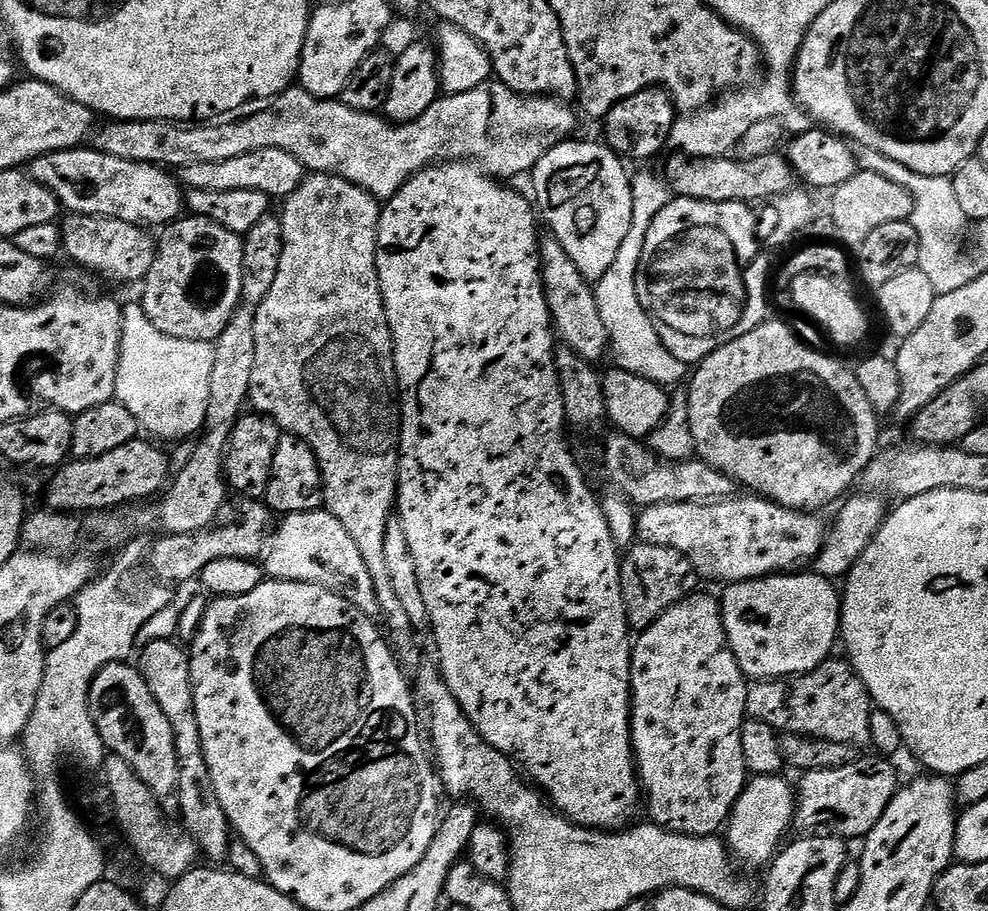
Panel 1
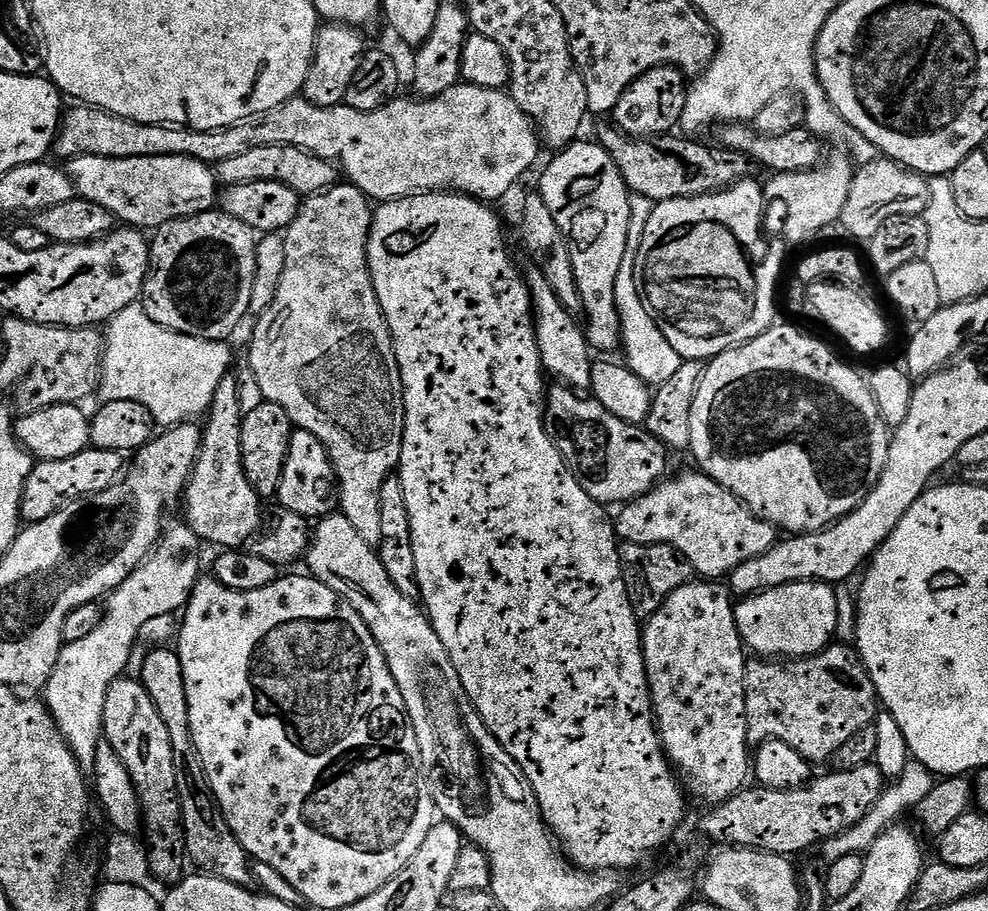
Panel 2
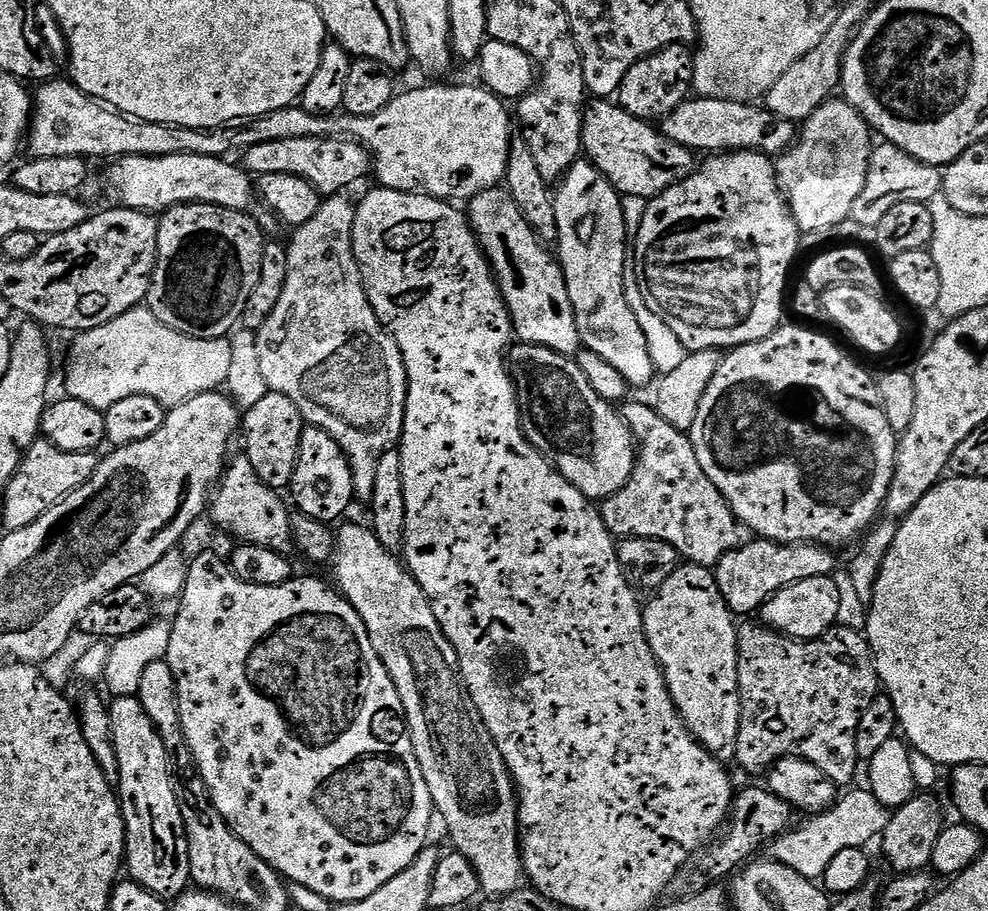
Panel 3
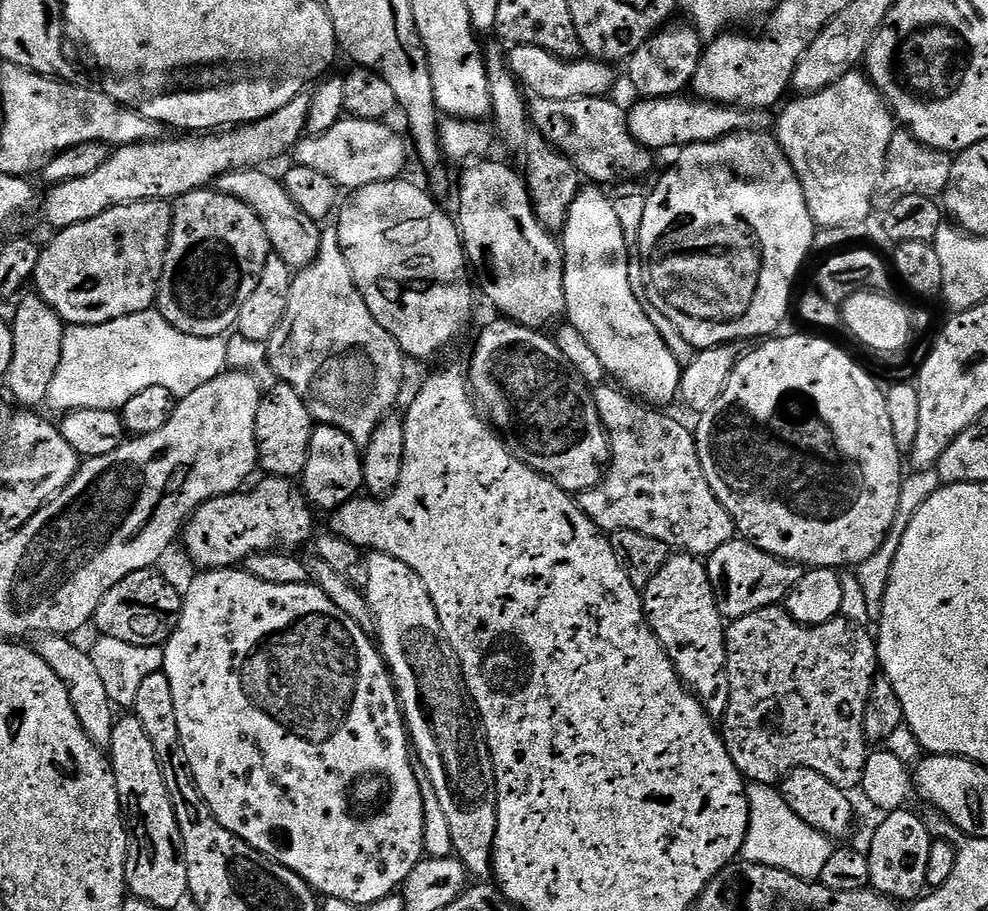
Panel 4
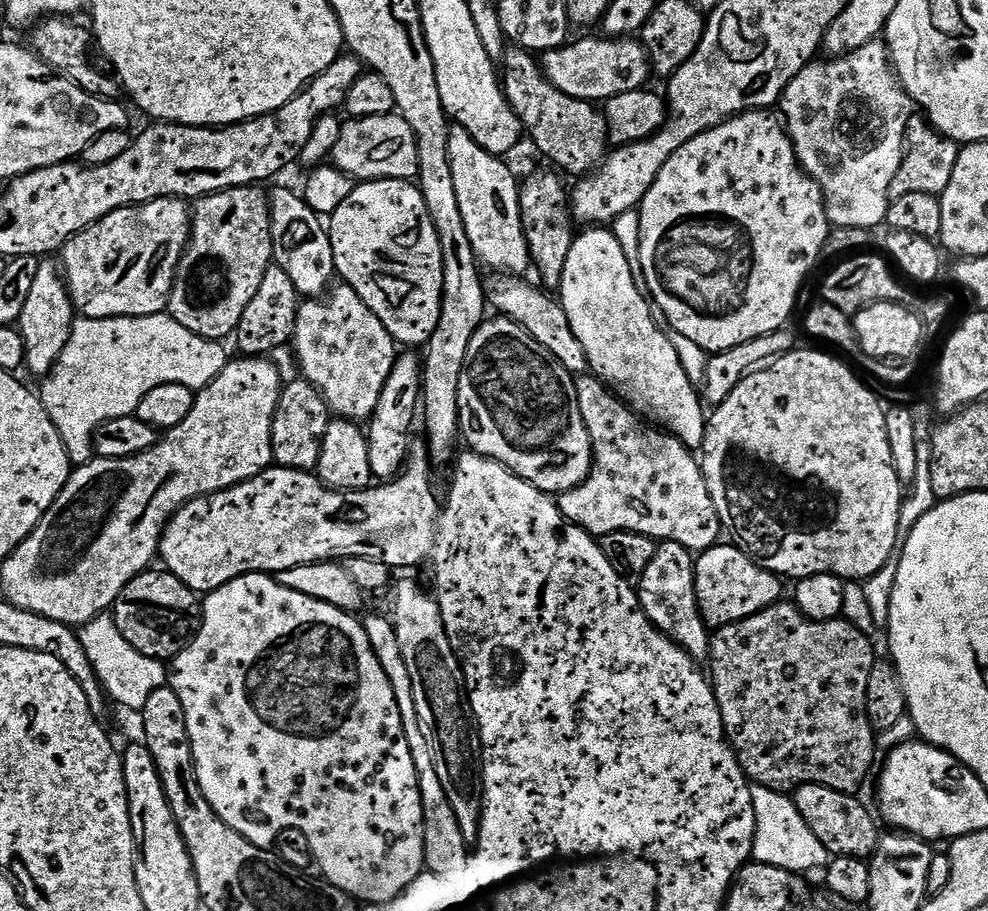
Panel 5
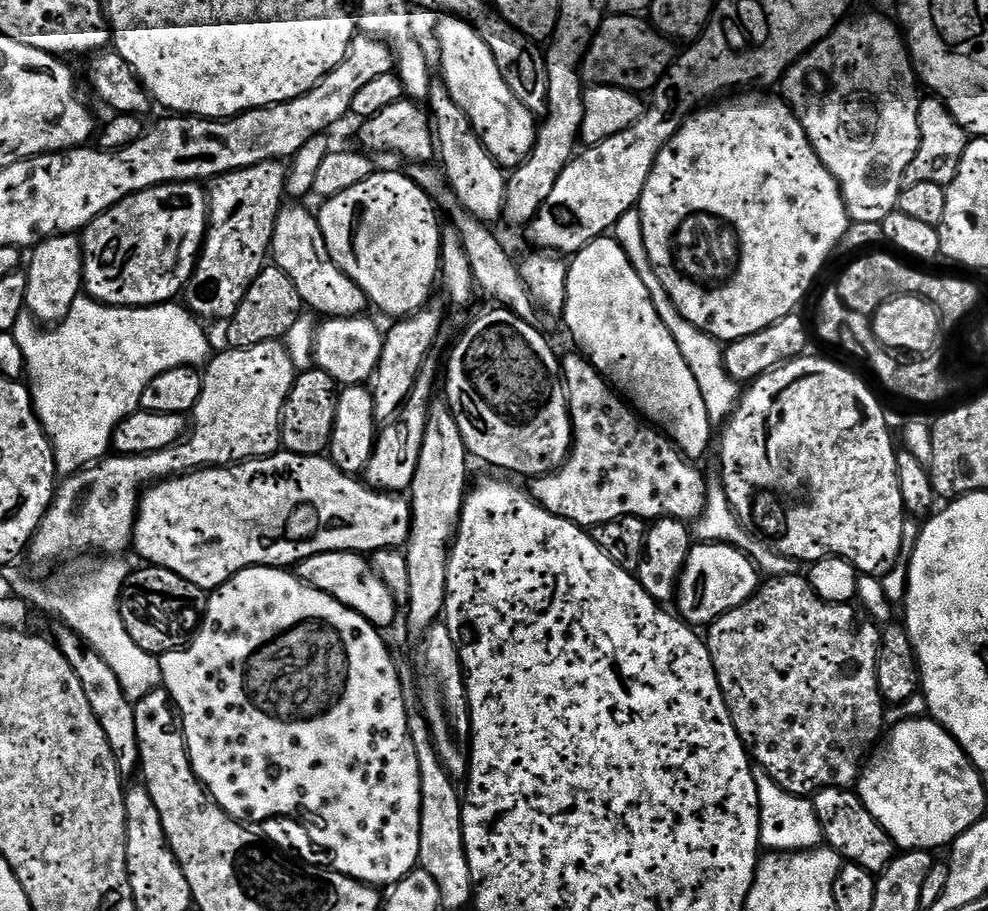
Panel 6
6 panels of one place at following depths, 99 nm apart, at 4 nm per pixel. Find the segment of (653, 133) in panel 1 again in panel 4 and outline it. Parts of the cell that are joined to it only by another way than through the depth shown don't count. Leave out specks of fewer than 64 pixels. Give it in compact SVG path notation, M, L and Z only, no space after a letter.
M672 22L661 28L649 40L642 42L642 46L638 46L638 50L634 50L634 54L628 57L628 80L637 92L637 97L649 100L679 96L691 85L706 44L691 23L676 23Z

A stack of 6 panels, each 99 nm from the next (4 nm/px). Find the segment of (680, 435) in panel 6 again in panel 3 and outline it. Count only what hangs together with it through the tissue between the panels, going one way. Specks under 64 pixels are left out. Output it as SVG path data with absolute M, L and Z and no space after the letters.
M578 162L560 181L554 199L558 214L558 259L566 278L566 290L570 290L570 302L574 306L581 345L594 350L598 358L606 358L606 362L610 362L610 366L614 366L614 370L618 370L618 374L622 374L630 386L651 385L657 370L650 358L650 346L646 346L646 334L642 334L642 326L638 326L638 318L634 318L634 310L630 310L630 302L626 302L624 259L630 256L630 238L622 218L620 193L593 164Z

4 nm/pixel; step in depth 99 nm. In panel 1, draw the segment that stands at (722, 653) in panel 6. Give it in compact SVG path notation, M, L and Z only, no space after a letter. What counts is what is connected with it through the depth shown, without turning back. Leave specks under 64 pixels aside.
M829 658L820 664L813 672L808 672L804 676L794 676L791 678L785 678L782 680L762 680L753 683L748 689L748 716L751 719L757 720L758 722L766 722L766 726L775 728L777 733L780 734L791 734L794 736L817 736L823 740L829 740L830 742L842 742L843 744L850 744L853 748L860 750L862 746L871 745L871 732L870 732L870 718L874 711L874 705L872 703L872 697L869 696L866 686L862 682L862 678L858 678L858 674L852 669L851 664L848 663L847 659L840 658Z

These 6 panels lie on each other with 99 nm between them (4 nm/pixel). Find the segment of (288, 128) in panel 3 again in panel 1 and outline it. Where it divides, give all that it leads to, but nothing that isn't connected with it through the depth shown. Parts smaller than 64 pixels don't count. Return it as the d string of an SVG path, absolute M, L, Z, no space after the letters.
M499 82L474 86L474 90L466 90L466 94L441 95L432 103L430 110L426 110L426 114L405 124L393 124L391 120L374 112L350 110L350 106L338 98L319 100L299 86L290 87L272 97L265 108L268 108L265 112L256 112L245 120L232 118L227 122L187 124L170 120L112 120L105 123L108 125L101 132L99 129L95 133L94 147L102 154L126 158L126 162L159 164L168 170L179 170L198 162L226 162L229 158L242 158L242 154L250 154L254 150L286 150L286 154L294 154L294 158L298 158L298 162L302 162L309 173L327 172L330 176L341 176L377 200L386 202L411 176L434 164L471 162L489 176L504 182L511 181L508 180L511 176L531 173L536 163L555 144L564 143L575 133L572 131L576 128L577 116L563 100L546 96L520 96Z

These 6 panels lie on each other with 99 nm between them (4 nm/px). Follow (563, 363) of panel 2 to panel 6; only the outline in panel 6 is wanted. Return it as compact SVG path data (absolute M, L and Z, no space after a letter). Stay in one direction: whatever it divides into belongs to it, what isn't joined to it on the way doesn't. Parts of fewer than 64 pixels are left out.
M433 82L426 101L430 111L430 123L434 133L434 144L438 149L438 160L442 171L448 177L448 184L458 202L474 218L485 222L499 221L504 211L505 169L496 163L496 159L486 150L486 146L472 129L470 118L450 98L443 82Z

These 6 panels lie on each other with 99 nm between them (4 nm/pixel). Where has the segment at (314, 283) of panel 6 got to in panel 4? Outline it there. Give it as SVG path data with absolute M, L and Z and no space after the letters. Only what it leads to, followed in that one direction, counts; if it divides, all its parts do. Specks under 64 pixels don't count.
M243 168L238 172L228 172L220 177L218 191L226 196L238 198L251 206L266 230L269 249L280 256L282 262L286 262L286 266L299 270L314 262L320 245L321 225L315 220L306 218L306 214L298 210L298 206L290 198L283 183L277 177L275 180L268 170Z

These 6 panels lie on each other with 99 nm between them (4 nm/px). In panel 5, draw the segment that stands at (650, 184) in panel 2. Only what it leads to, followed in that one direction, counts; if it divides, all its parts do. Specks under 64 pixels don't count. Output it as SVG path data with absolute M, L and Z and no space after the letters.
M505 47L504 59L498 64L498 74L504 97L520 119L527 139L529 136L533 146L546 159L553 160L561 173L569 172L572 178L583 178L604 159L610 148L608 130L603 111L593 101L562 94L562 90L558 90L545 76L541 61L524 48Z

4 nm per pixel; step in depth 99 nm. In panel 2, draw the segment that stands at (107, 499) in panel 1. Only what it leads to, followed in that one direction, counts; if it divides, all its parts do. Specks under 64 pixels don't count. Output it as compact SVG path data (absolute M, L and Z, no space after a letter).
M91 446L82 454L74 454L74 458L42 460L33 463L32 473L24 483L20 519L25 525L42 522L46 518L50 518L50 514L54 514L59 508L64 508L70 502L106 490L120 479L125 468L126 460L121 453L98 450Z

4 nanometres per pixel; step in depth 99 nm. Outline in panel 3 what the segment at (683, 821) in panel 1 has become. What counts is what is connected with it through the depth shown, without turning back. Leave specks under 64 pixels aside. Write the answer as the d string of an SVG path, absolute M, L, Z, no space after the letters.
M681 563L649 600L642 608L644 633L660 663L676 713L706 751L721 762L731 761L740 729L738 620L718 590L715 571Z

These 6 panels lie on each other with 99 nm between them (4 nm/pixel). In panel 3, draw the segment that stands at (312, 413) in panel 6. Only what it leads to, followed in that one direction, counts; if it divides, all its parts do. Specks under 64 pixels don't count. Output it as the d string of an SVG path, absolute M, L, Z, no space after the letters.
M267 391L264 398L243 413L242 454L248 459L250 466L254 466L254 474L258 474L258 478L262 478L266 486L277 490L291 489L294 466L298 466L298 450L302 446L305 427L306 421L302 418L298 406L294 406L294 402L286 398L286 394Z

